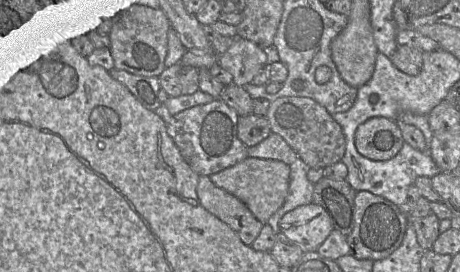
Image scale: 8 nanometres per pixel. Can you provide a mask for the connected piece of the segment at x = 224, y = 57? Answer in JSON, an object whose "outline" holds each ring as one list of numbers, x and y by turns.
{"outline":[[237,37,232,45,218,56,217,64,232,75,232,84,245,86,265,68,268,60,262,47,250,40]]}

